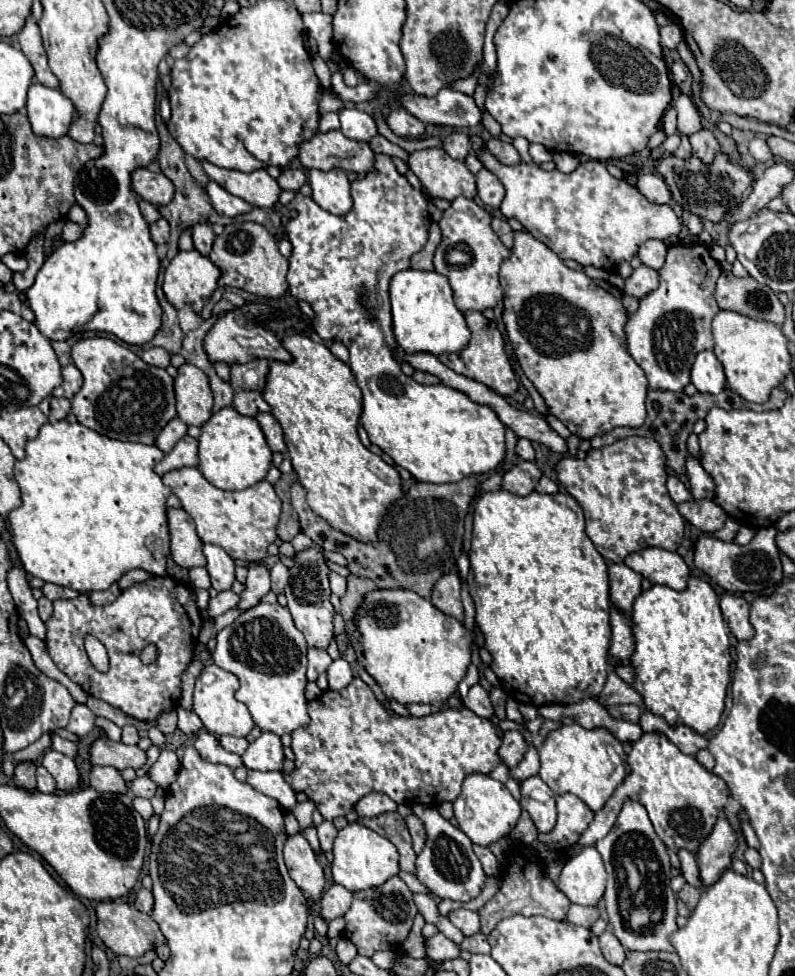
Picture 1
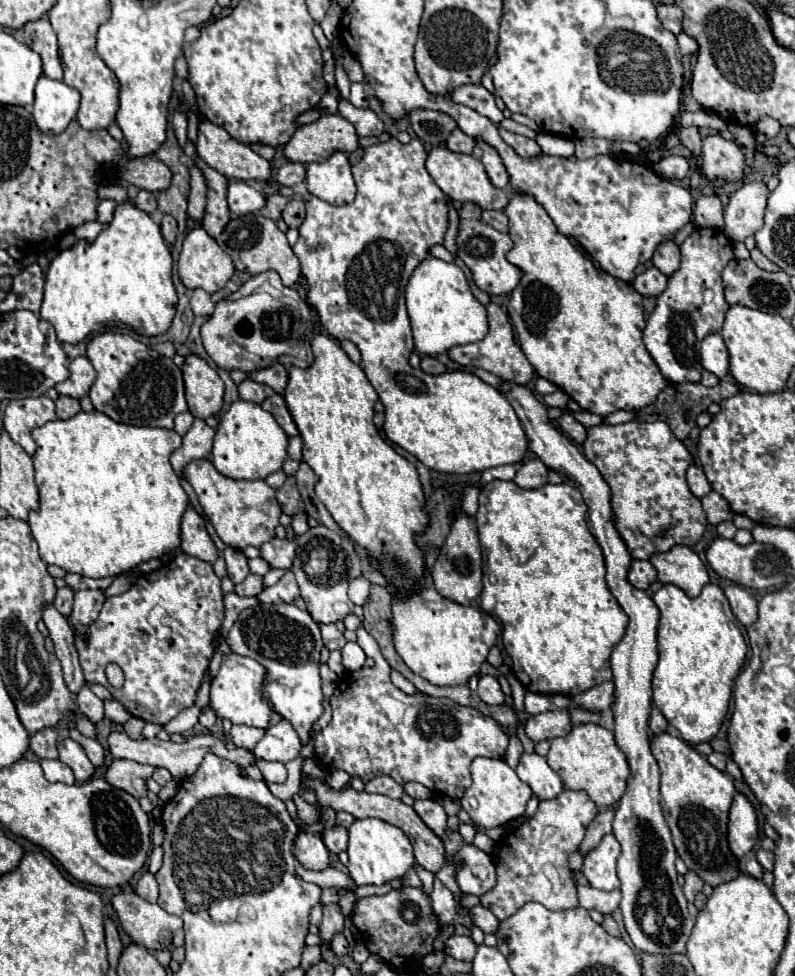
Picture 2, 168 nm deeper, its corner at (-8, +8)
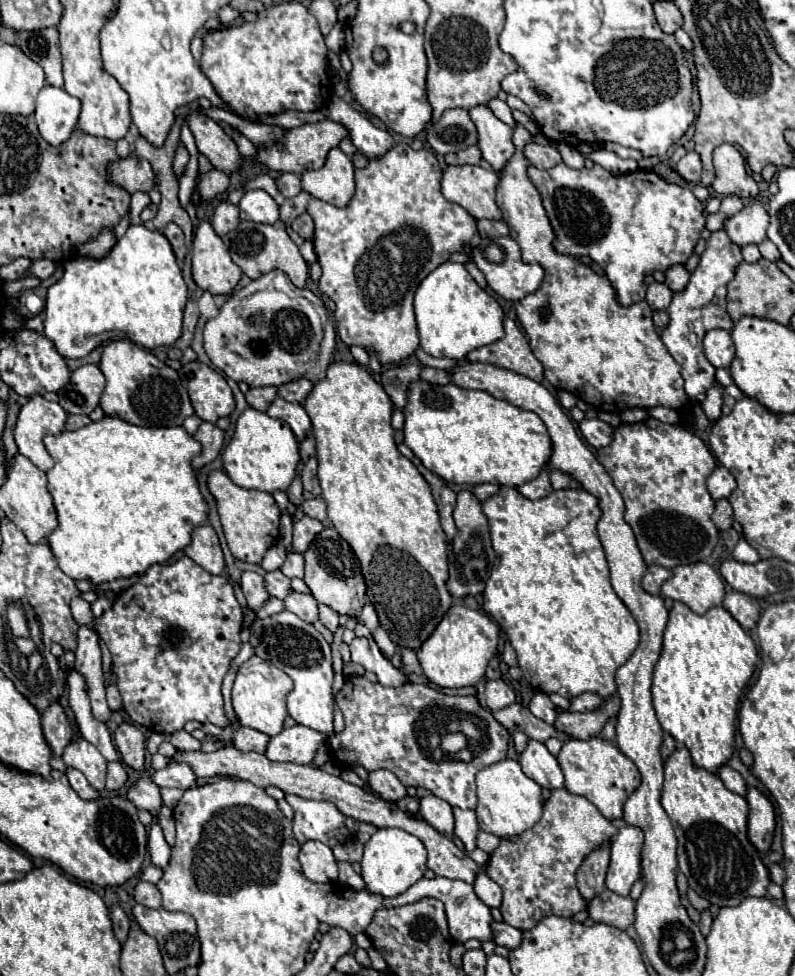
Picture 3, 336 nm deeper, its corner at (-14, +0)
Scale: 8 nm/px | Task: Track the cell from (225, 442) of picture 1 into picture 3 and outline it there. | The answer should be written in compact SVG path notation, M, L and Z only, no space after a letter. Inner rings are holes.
M247 407L237 419L235 433L223 451L223 467L231 481L243 489L259 489L273 493L287 489L299 465L299 445L291 427L285 421L273 419L253 407Z

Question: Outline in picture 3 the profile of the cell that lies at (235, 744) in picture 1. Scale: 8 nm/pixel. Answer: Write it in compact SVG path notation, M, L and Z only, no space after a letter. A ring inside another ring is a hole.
M239 727L237 733L233 735L233 745L239 751L255 751L255 753L265 753L269 743L269 737L261 731L249 729L249 727Z

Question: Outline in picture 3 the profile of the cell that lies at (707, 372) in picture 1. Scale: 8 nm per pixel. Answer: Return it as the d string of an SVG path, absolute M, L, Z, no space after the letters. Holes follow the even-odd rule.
M713 329L705 335L703 339L705 345L705 357L709 359L709 363L719 369L727 369L735 357L735 347L731 341L731 335L723 329Z

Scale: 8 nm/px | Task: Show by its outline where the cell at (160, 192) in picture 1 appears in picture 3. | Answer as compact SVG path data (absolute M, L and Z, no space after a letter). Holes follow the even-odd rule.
M125 157L117 163L111 163L109 177L115 185L123 187L129 193L149 193L155 187L155 173L151 169L151 163L139 157Z

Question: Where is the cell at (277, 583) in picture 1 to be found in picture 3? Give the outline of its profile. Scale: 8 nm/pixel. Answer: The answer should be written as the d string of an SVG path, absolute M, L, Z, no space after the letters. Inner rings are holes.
M291 591L285 599L283 599L283 605L287 611L295 613L299 619L303 621L309 621L309 623L315 623L317 621L317 615L319 615L319 609L317 609L317 601L313 595L309 593L295 593Z

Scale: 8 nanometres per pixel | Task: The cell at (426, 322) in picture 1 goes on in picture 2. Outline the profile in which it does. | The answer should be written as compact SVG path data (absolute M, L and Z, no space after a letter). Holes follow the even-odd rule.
M427 257L413 271L405 289L405 299L415 347L421 355L447 353L451 347L481 341L481 337L485 337L485 333L489 331L487 309L471 293L465 273L455 263Z

